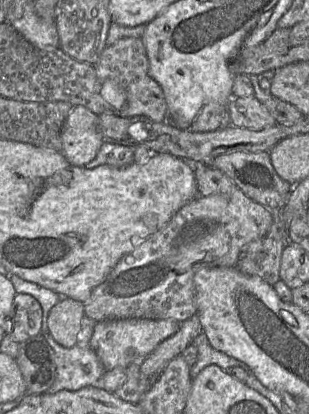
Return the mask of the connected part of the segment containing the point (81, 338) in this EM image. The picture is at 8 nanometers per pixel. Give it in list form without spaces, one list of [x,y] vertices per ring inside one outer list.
[[[84,316],[76,344],[71,348],[63,347],[54,338],[47,341],[54,351],[57,369],[55,380],[46,393],[99,386],[99,380],[106,370],[90,346],[95,324],[94,320]]]

